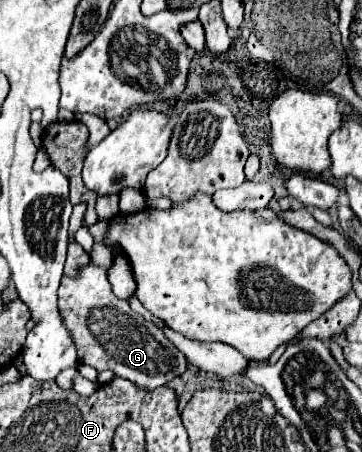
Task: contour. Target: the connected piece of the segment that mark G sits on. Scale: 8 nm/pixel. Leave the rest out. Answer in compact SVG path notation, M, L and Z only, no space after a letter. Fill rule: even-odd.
M89 264L81 268L75 280L63 276L59 288L59 314L77 348L79 362L93 366L97 372L111 370L131 380L137 388L155 390L181 376L189 366L185 354L171 344L159 326L155 328L153 322L143 320L139 314L135 318L129 302L115 298L105 268ZM87 324L95 324L95 328L87 328Z

